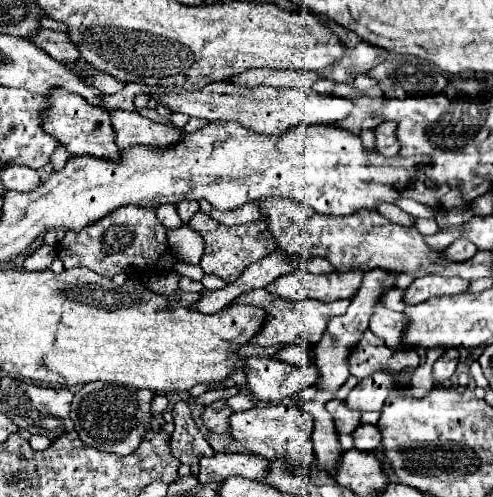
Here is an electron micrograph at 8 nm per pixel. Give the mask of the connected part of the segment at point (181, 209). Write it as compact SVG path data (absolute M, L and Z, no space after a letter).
M183 200L181 204L177 204L177 214L179 214L179 218L183 220L183 222L187 222L195 212L199 210L199 202L197 200Z

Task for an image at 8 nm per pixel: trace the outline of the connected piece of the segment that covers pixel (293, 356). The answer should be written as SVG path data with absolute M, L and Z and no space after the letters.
M287 344L287 346L283 346L273 358L285 360L287 364L297 364L297 366L303 366L307 360L313 360L313 356L309 356L307 350L305 350L303 346L297 346L297 344Z

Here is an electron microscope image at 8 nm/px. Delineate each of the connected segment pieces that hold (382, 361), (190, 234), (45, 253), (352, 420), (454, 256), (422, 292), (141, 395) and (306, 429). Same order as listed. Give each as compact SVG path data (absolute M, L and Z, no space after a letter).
M369 330L365 332L363 340L353 348L349 356L349 370L357 380L363 380L371 376L377 370L405 370L405 368L417 368L419 366L419 354L417 350L405 350L405 352L393 352L385 346L385 342L377 336L373 336Z
M183 224L177 230L169 230L167 236L169 236L169 246L179 256L181 262L199 264L203 256L203 238L197 232L193 232L187 224Z
M43 244L41 248L37 248L33 254L29 254L23 262L25 270L47 270L51 266L51 262L55 260L57 256L57 250L55 246L47 246Z
M333 399L326 403L325 408L333 414L339 434L351 434L361 426L361 412L349 410L345 402Z
M457 240L445 250L445 260L455 260L455 262L465 262L475 256L477 248L469 240Z
M423 276L413 280L413 284L407 288L405 292L405 304L413 306L413 304L421 304L433 296L441 296L441 294L461 294L465 290L469 290L467 280L461 280L459 276L455 278L445 278L445 276Z
M89 382L73 396L71 402L71 420L77 434L87 446L93 446L103 452L113 452L127 456L137 450L145 432L149 430L149 406L153 400L153 390L129 388L125 384L101 384Z
M295 404L277 406L257 406L253 410L235 412L231 416L231 436L247 444L247 450L265 460L287 460L291 464L311 468L313 466L313 416L299 410Z

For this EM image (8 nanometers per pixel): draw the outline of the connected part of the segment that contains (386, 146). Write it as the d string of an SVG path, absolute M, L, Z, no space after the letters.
M385 120L379 128L377 128L377 152L383 156L395 156L401 148L399 140L397 140L397 120Z

